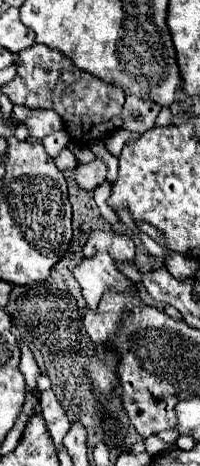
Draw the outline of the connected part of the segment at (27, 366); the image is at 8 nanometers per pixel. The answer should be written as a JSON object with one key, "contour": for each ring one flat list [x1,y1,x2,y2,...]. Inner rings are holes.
{"contour":[[18,340,18,344,20,344,20,350,22,350,20,370,22,370,24,378,26,378,26,388,30,388,30,390,36,390,36,378,38,378,40,370,38,370,38,366,36,366,36,362,34,362,34,358,32,358,32,352,28,350,28,346,26,346,22,340]]}

